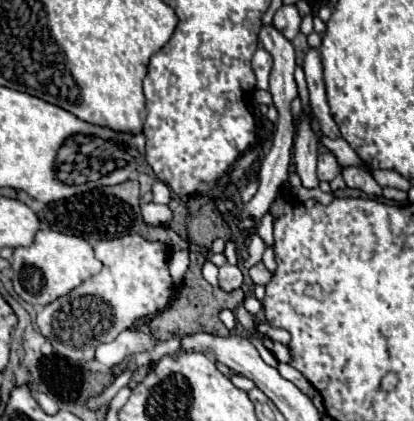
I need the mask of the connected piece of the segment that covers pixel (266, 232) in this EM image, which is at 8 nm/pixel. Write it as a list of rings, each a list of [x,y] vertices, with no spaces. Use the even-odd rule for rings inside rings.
[[[269,213],[261,219],[261,223],[257,227],[257,235],[263,239],[265,247],[273,245],[273,225],[271,225],[271,215]]]

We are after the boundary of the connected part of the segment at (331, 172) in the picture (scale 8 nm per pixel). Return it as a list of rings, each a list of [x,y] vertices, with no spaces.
[[[319,153],[319,159],[317,159],[317,177],[321,181],[333,181],[337,173],[339,173],[339,163],[333,157],[333,153]]]

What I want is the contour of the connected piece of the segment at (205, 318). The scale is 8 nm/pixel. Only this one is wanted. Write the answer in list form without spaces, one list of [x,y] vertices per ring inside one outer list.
[[[191,251],[191,265],[183,277],[183,285],[181,285],[181,293],[175,295],[175,299],[169,303],[169,307],[165,311],[161,311],[159,315],[155,315],[149,321],[149,329],[153,333],[153,337],[157,337],[159,341],[171,339],[171,337],[179,337],[179,335],[189,335],[189,333],[197,333],[197,331],[207,331],[207,333],[215,333],[215,335],[229,335],[229,329],[221,323],[219,319],[219,311],[221,309],[235,309],[237,305],[243,303],[243,291],[233,291],[227,293],[223,289],[211,287],[203,275],[201,275],[201,267],[205,263],[203,255],[197,251]]]

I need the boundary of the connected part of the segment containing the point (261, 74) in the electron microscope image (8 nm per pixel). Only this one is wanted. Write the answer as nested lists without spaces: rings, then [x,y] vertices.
[[[259,47],[259,49],[255,51],[255,55],[253,55],[251,65],[253,65],[255,77],[257,77],[257,89],[267,89],[267,87],[269,87],[269,73],[271,73],[271,69],[273,69],[273,59],[271,59],[271,55],[269,55],[263,47]]]

